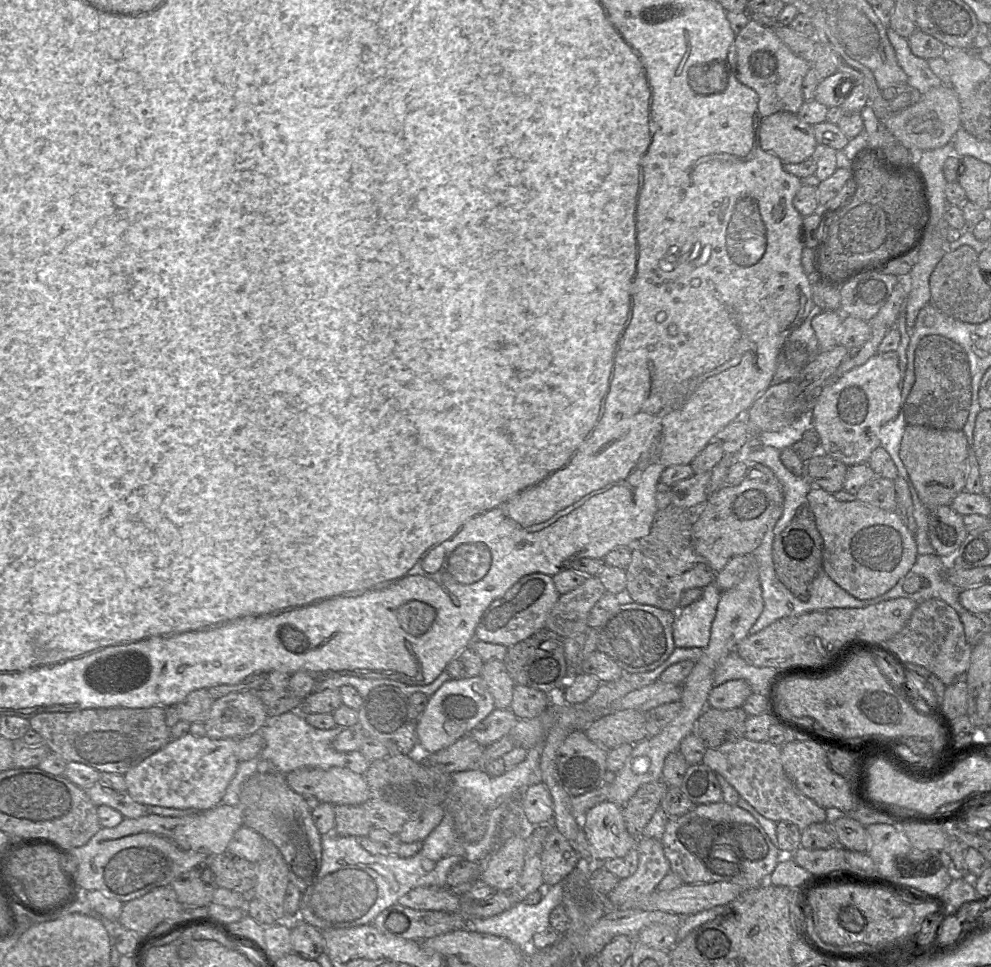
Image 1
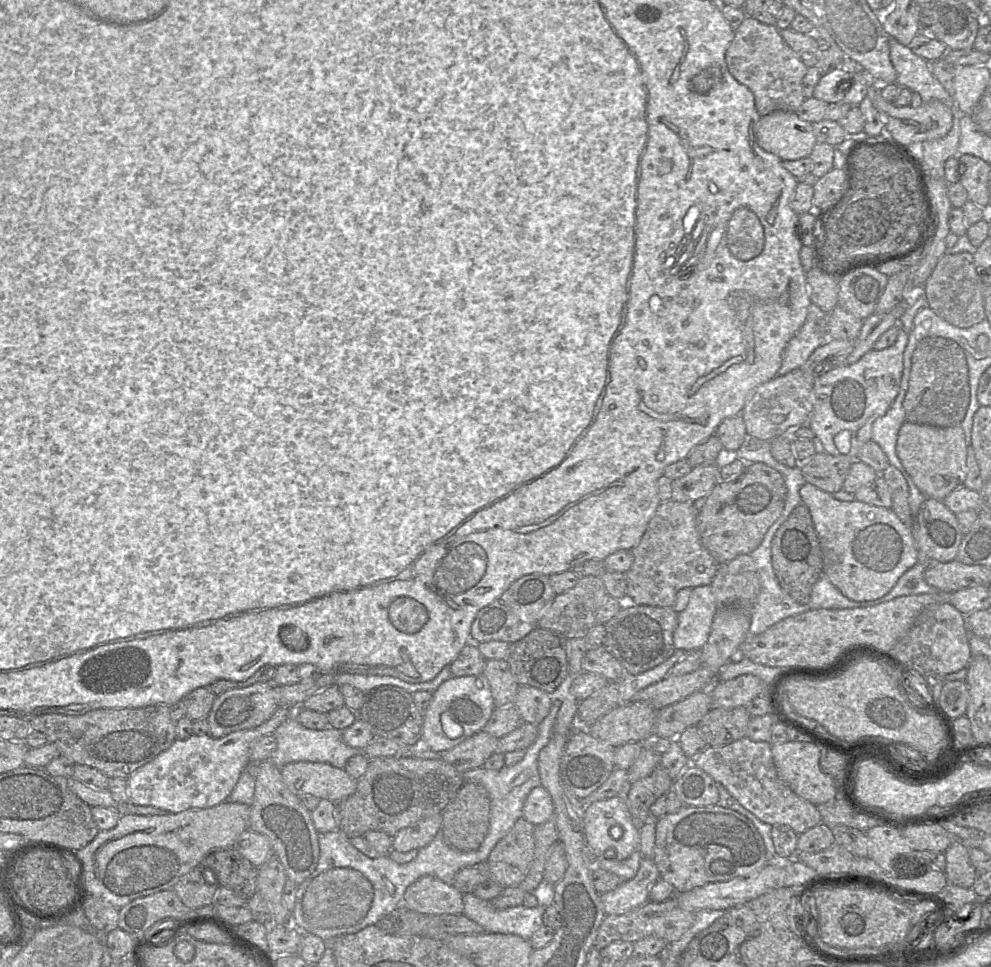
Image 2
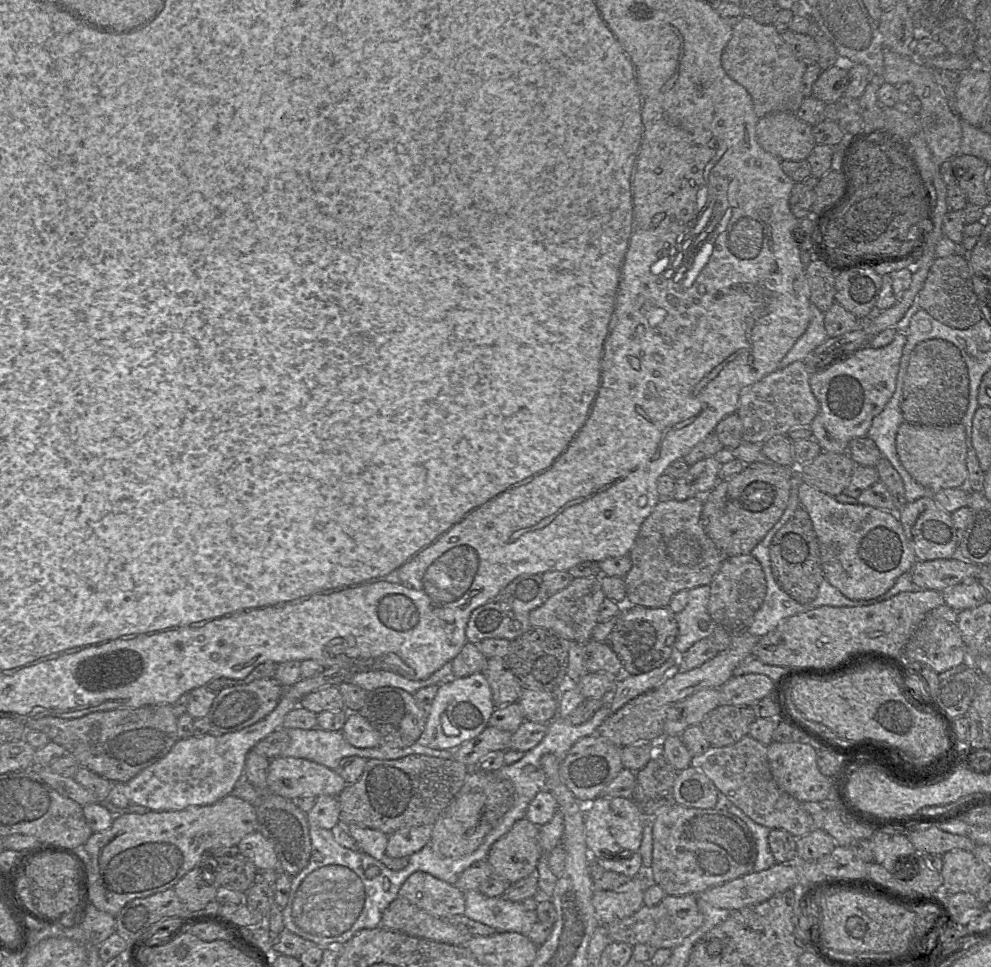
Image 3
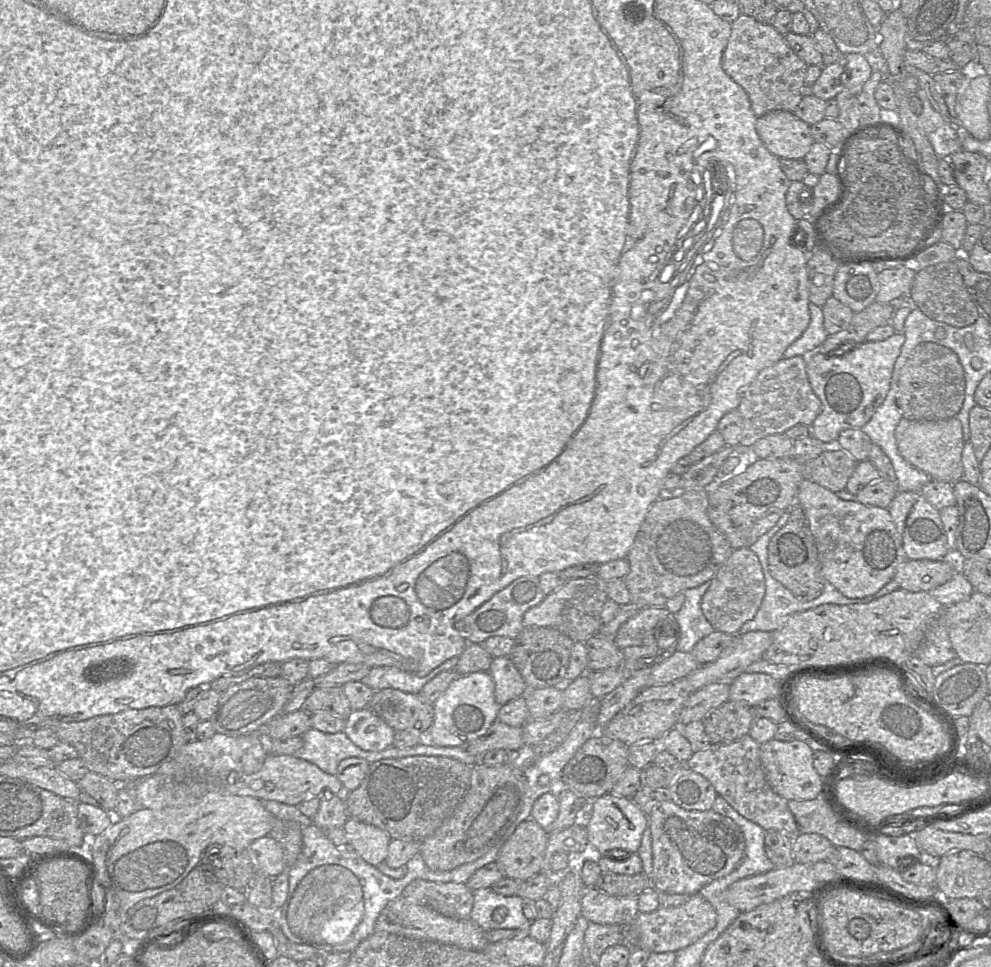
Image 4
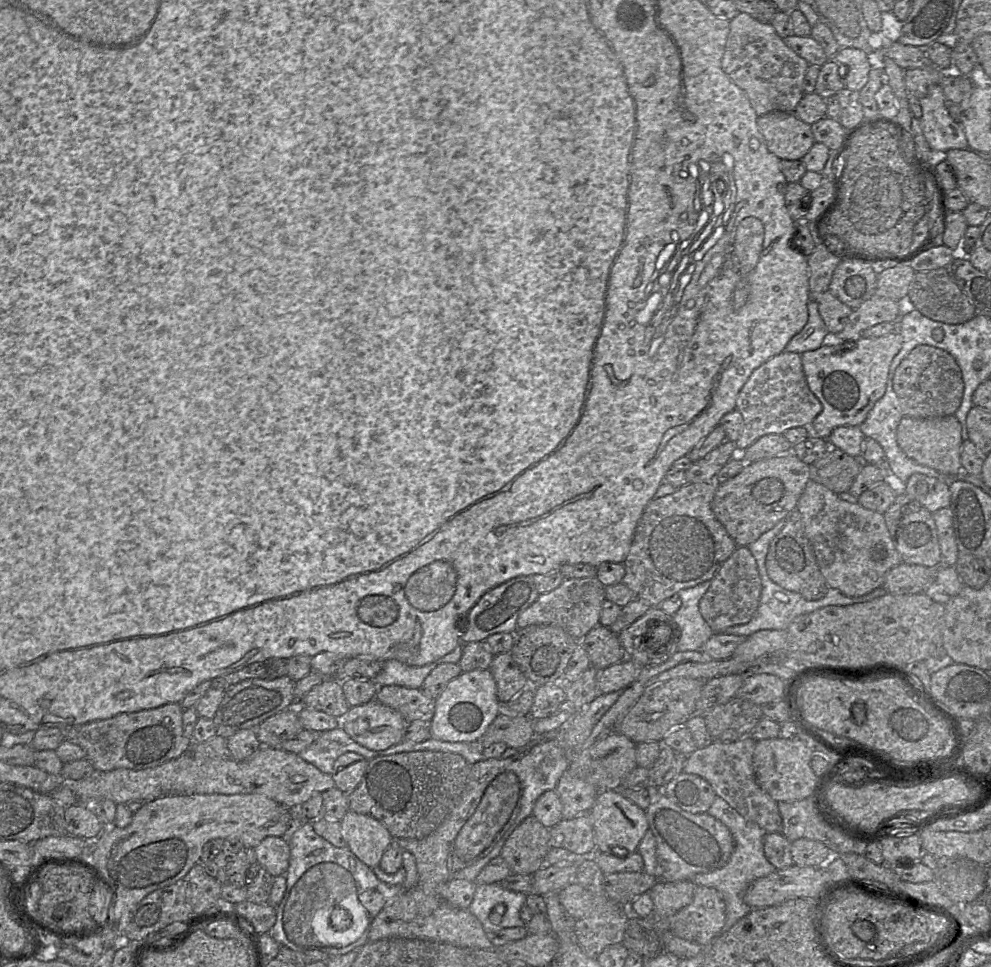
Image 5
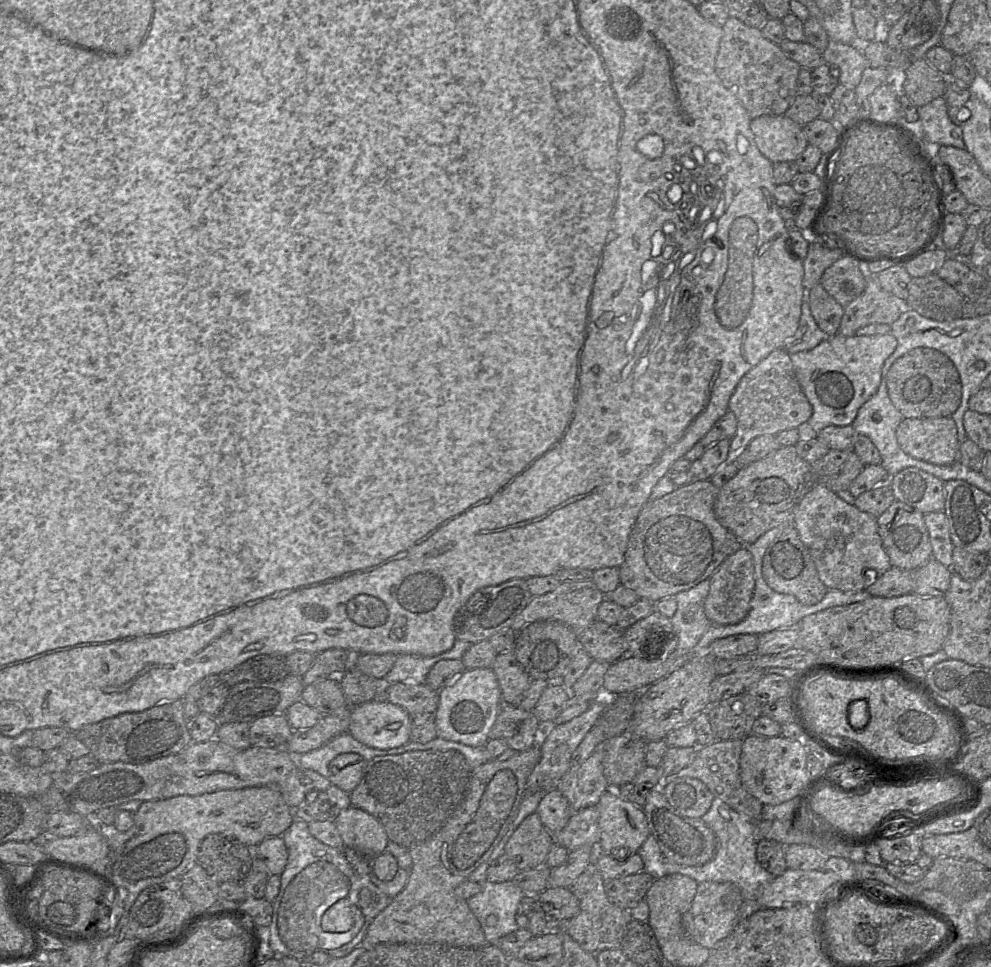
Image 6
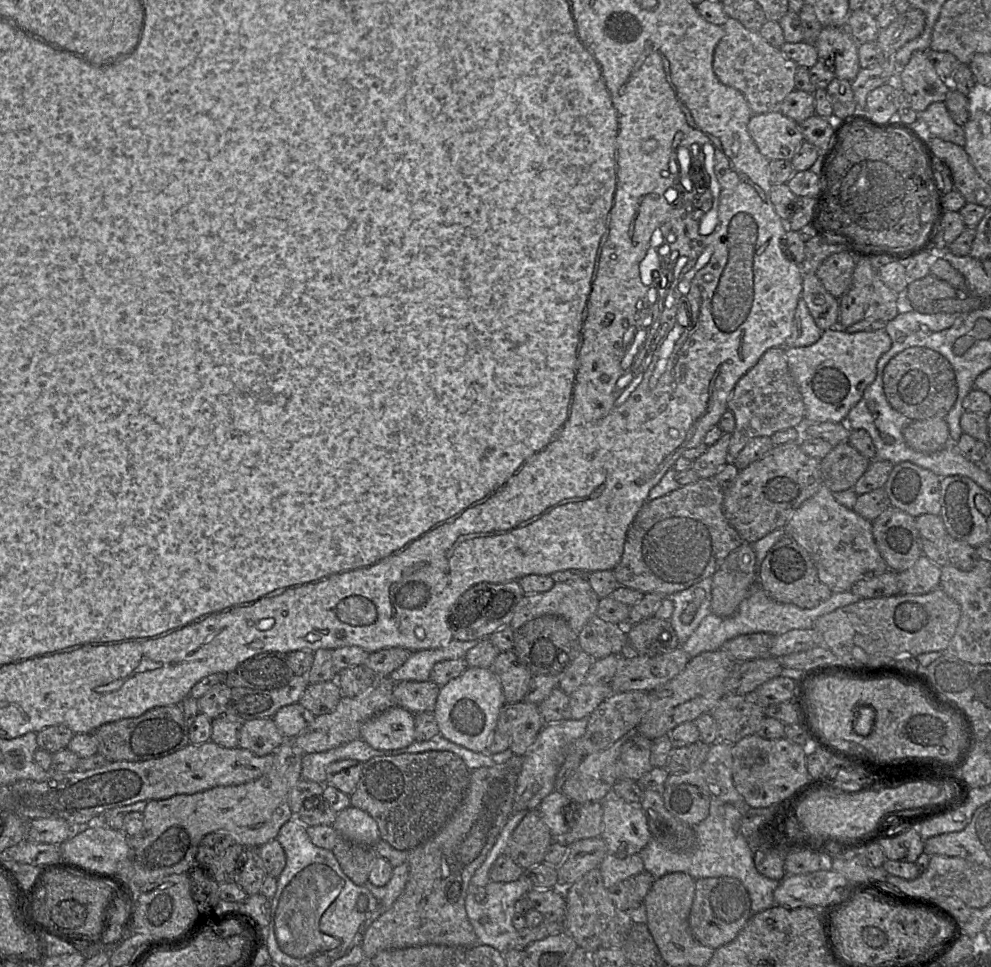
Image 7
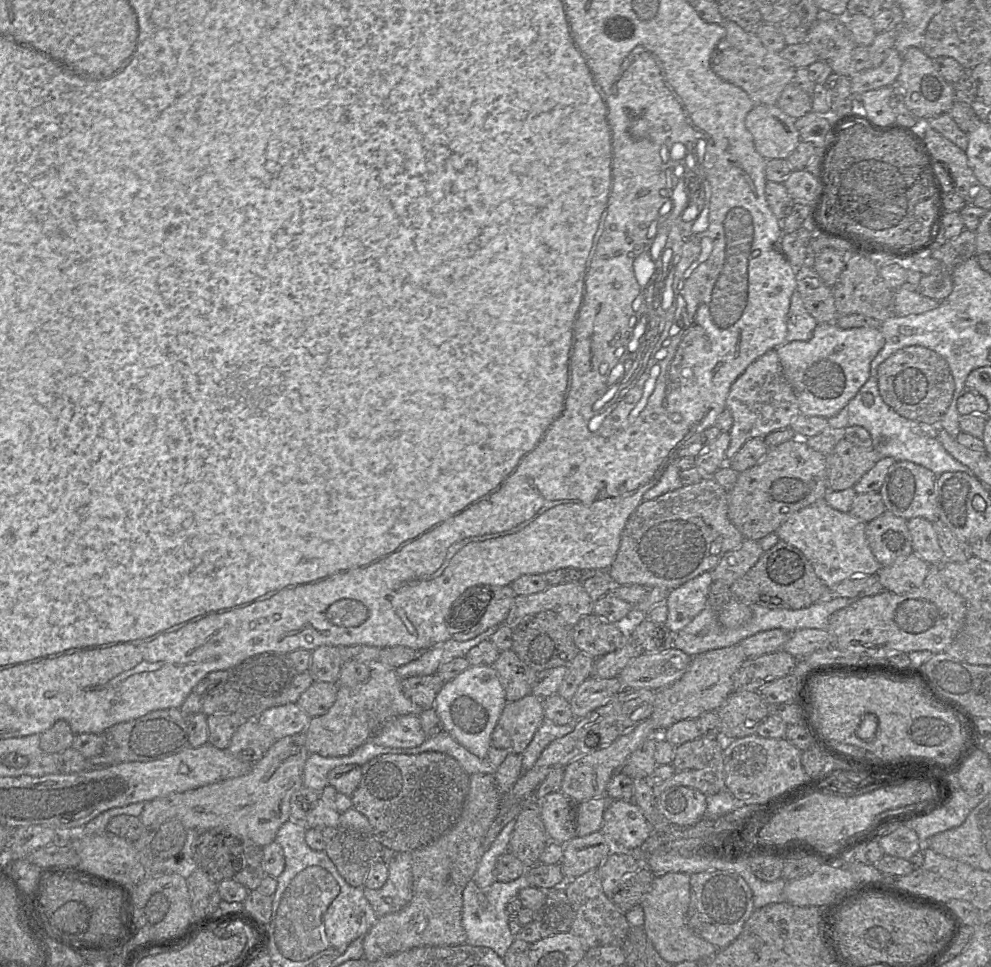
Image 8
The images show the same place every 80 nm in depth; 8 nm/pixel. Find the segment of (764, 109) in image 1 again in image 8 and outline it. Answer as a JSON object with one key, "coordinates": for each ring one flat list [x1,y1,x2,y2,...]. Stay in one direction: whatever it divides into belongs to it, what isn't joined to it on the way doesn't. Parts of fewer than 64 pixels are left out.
{"coordinates":[[725,21,726,35,716,45,710,67,722,80,743,89,755,105,776,105,787,85,792,83,796,68,779,53,764,47,757,35,744,31,731,21]]}

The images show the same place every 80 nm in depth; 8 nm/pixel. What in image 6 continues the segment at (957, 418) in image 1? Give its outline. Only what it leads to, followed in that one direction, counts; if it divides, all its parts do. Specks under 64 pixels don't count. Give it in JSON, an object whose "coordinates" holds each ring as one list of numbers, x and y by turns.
{"coordinates":[[929,347,914,348,898,358,887,373,886,385,892,404,904,418,952,416,962,399,962,383,954,363]]}

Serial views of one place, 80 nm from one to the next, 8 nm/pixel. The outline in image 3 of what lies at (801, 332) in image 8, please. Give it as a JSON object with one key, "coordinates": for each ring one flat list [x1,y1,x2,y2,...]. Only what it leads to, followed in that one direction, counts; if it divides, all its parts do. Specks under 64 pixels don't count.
{"coordinates":[[810,302,811,319,805,332,779,363,779,369,795,361,806,361,812,351,828,337,824,327,824,313]]}

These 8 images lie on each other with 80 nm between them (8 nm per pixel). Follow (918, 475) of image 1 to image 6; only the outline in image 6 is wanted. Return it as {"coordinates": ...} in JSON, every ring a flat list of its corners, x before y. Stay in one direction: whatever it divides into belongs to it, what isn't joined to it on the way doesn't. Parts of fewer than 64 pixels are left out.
{"coordinates":[[951,416,938,418,903,418,897,427,897,441,909,456,936,465,950,465,959,460,960,442]]}

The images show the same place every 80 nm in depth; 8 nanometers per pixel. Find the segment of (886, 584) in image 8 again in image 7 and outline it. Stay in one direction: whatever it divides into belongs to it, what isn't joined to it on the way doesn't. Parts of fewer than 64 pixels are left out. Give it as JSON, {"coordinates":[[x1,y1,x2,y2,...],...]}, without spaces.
{"coordinates":[[921,555,913,566,898,573,900,594,927,594,940,586,941,568]]}

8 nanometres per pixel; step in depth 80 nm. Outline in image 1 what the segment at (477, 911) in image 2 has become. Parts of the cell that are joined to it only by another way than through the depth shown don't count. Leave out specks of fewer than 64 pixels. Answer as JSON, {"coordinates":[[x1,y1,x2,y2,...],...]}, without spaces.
{"coordinates":[[564,880,558,884,542,889,542,899,536,905,528,905,524,902,513,904,509,909,489,918,470,918,468,927,480,933,500,936,511,941,522,949,529,950,533,936,550,925,549,916,552,910,562,905]]}

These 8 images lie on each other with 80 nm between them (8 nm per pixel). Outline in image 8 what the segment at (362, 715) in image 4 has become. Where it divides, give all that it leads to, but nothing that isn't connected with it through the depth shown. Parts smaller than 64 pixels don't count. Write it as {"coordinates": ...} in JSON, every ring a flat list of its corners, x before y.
{"coordinates":[[403,715,388,721,370,740,392,748,414,748,420,746,427,736,417,715]]}

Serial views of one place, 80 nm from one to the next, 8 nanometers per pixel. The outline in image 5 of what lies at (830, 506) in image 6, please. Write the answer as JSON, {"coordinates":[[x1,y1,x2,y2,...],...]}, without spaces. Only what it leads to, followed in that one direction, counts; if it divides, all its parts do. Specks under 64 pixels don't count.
{"coordinates":[[812,480,807,483,796,509,801,514,805,534,812,545,817,564,829,588,837,589,848,597,863,596,882,587,887,573,902,563,883,514,863,508,858,503,843,501,838,494]]}

